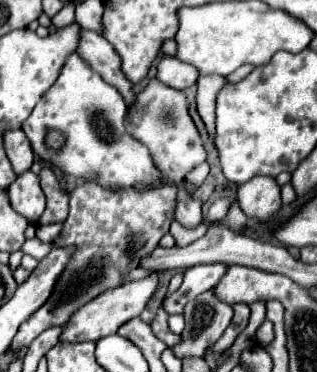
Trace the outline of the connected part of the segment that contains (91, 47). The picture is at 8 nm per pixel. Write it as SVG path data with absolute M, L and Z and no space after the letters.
M83 30L77 52L85 58L85 62L89 62L89 66L95 72L101 74L101 78L105 82L109 82L111 86L115 86L121 92L121 96L129 108L133 106L133 102L137 102L137 94L133 92L133 82L125 80L127 76L121 74L123 70L121 70L121 58L119 58L117 50L101 34Z

